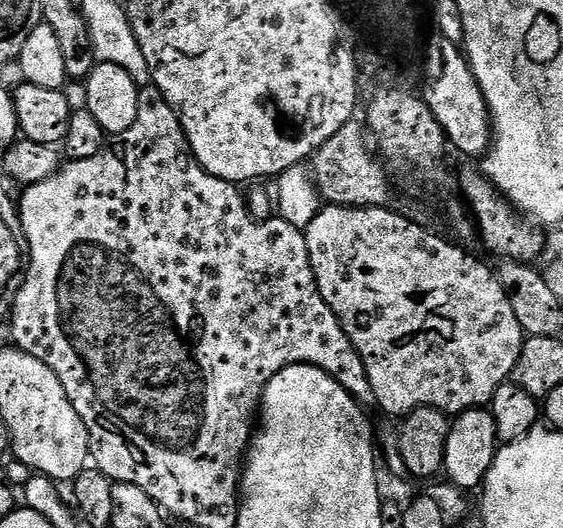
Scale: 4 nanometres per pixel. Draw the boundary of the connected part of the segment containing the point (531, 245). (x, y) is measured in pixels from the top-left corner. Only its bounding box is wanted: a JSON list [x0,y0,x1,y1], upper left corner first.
[462,169,547,263]

